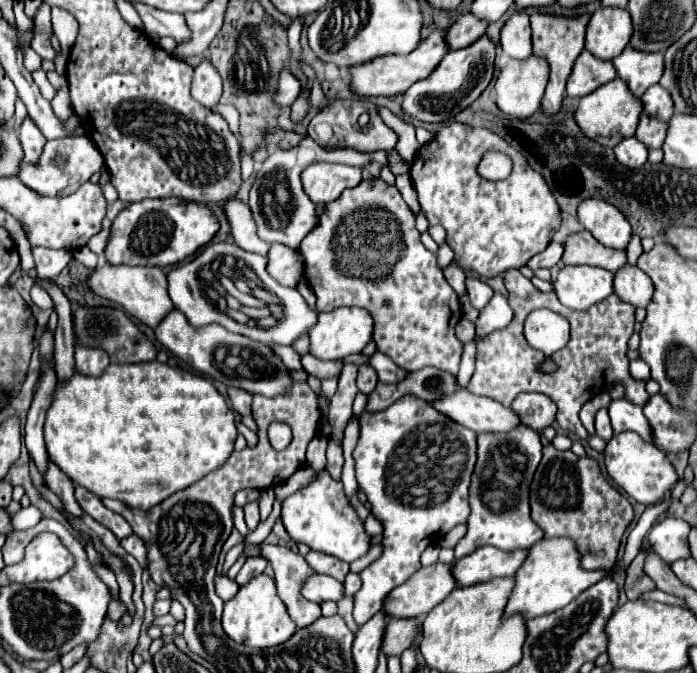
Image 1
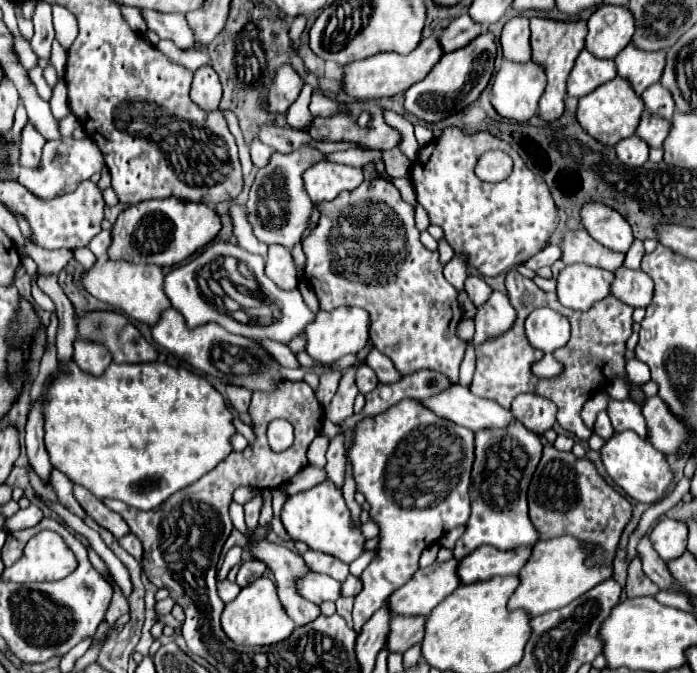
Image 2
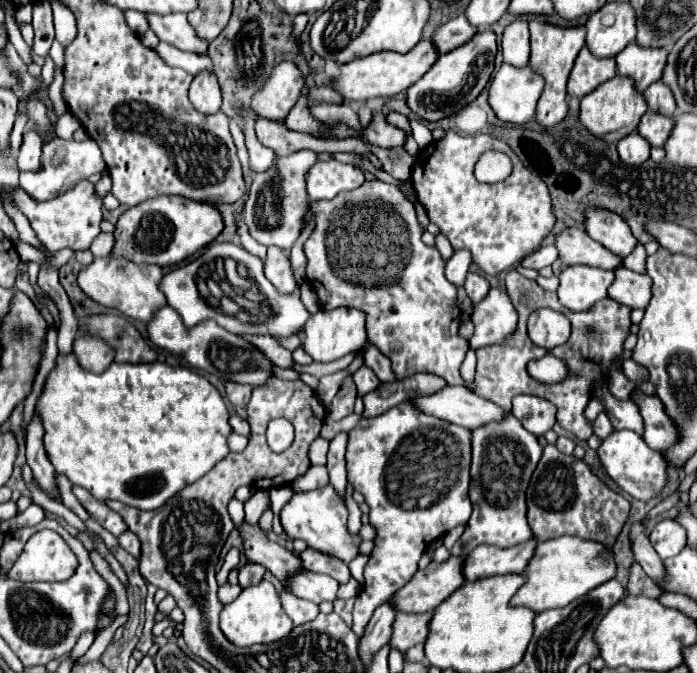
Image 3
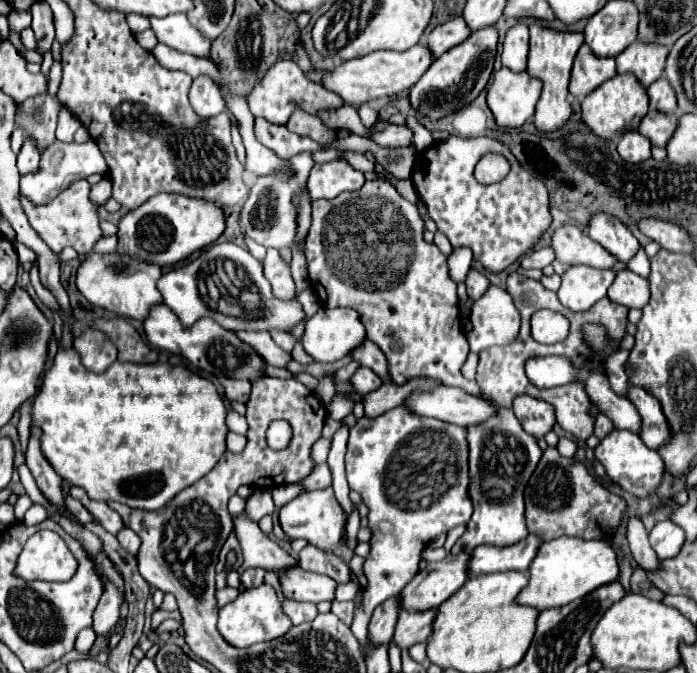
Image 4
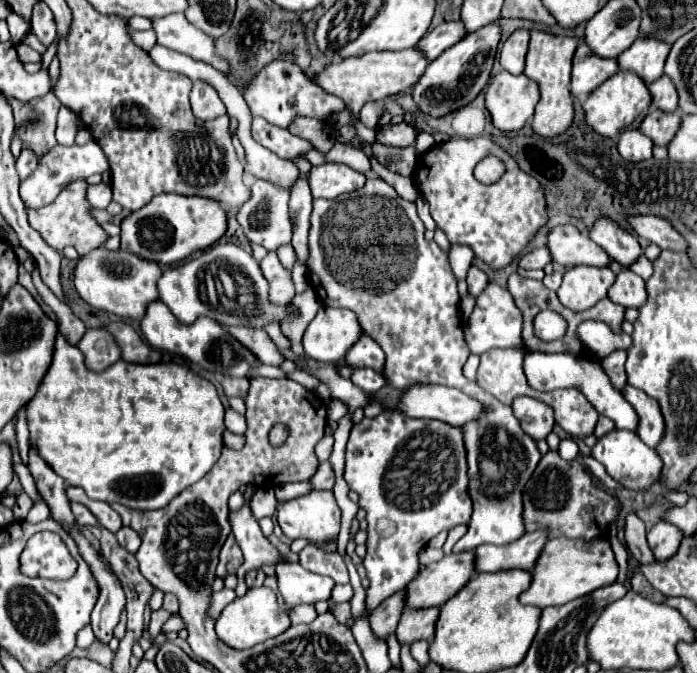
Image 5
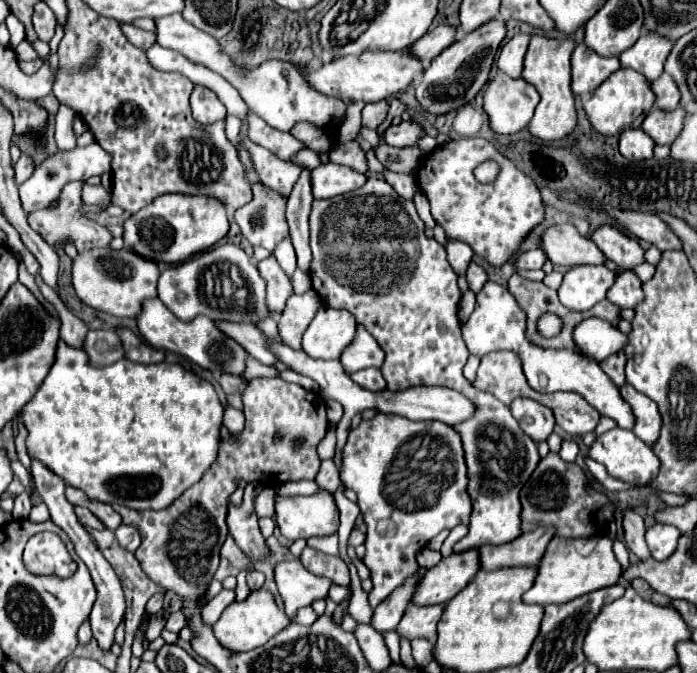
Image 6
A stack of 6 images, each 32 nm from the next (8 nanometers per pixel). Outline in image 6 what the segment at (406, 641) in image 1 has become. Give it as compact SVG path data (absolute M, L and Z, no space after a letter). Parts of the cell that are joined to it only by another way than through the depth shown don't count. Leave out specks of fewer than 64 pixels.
M408 606L396 632L400 638L426 638L434 644L436 640L436 624L440 620L440 614L444 610L442 606Z

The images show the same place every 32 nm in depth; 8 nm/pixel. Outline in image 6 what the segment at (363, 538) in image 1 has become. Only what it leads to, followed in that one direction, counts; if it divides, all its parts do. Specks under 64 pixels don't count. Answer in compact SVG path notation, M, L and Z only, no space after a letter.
M326 490L312 496L276 496L276 522L290 540L330 536L338 532L338 506Z

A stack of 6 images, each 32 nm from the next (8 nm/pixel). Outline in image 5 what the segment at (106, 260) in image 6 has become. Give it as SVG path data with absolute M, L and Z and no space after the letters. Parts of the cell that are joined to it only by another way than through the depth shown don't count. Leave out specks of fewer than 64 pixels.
M92 250L78 258L74 270L74 286L78 294L94 308L106 310L120 318L144 318L144 308L152 300L160 300L156 292L156 282L162 276L162 270L156 262L142 260L128 252L108 252L108 250Z

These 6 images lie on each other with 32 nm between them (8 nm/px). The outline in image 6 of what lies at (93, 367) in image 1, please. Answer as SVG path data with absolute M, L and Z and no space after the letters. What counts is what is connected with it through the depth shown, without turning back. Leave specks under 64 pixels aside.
M90 330L82 350L88 354L90 364L96 368L114 364L116 360L124 358L124 348L112 330Z

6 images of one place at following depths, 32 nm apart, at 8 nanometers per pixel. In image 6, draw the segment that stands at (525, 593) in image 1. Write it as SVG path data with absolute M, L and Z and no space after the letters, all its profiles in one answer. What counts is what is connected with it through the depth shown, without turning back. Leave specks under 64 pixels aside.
M554 536L550 540L548 552L542 556L542 560L538 564L534 588L522 596L522 602L538 604L538 606L564 604L564 602L570 602L578 596L584 596L592 590L606 588L606 586L612 586L618 582L620 564L612 552L612 540L608 536L600 536L590 554L582 554L578 544L580 544L578 540L568 540L562 536Z

